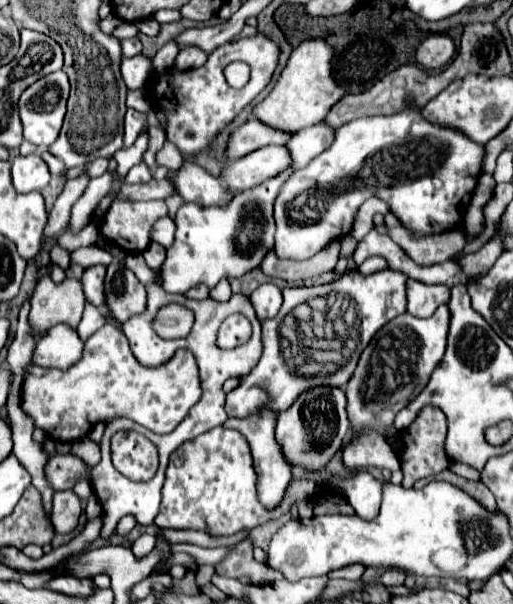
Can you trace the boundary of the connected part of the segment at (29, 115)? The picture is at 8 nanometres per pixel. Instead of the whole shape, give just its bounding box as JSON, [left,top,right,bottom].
[19,70,69,146]

